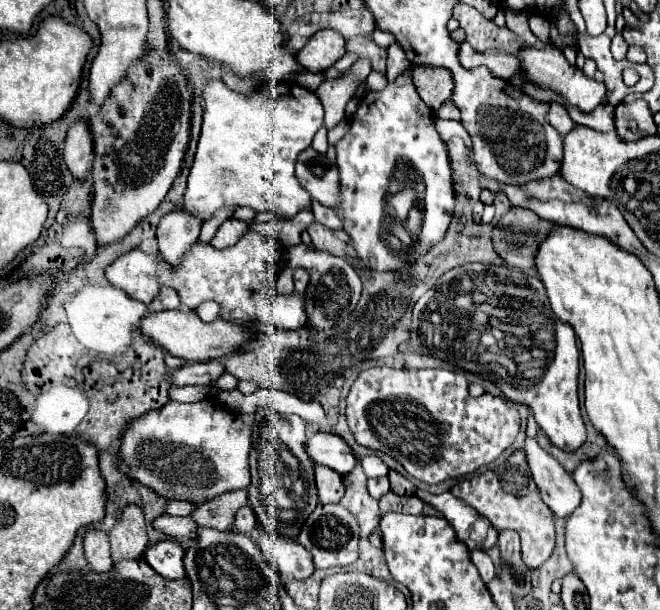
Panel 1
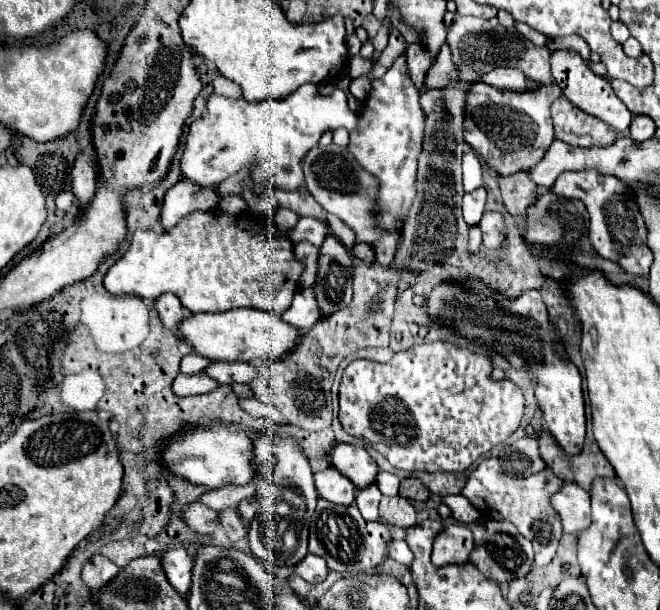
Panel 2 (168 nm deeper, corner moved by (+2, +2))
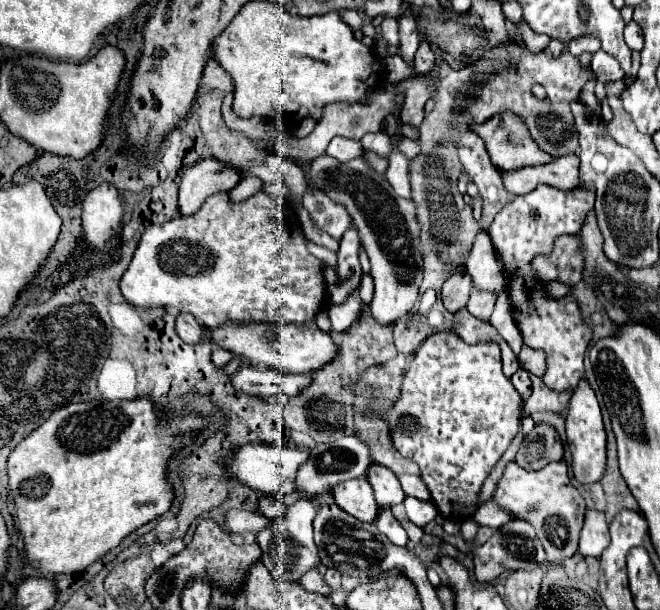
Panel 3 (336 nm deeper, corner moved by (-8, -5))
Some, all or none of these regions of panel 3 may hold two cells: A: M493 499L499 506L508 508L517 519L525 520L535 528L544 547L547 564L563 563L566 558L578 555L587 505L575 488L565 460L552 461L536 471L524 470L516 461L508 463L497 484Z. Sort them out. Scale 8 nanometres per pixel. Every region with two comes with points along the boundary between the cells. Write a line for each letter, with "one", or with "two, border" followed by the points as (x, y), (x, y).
A: one

